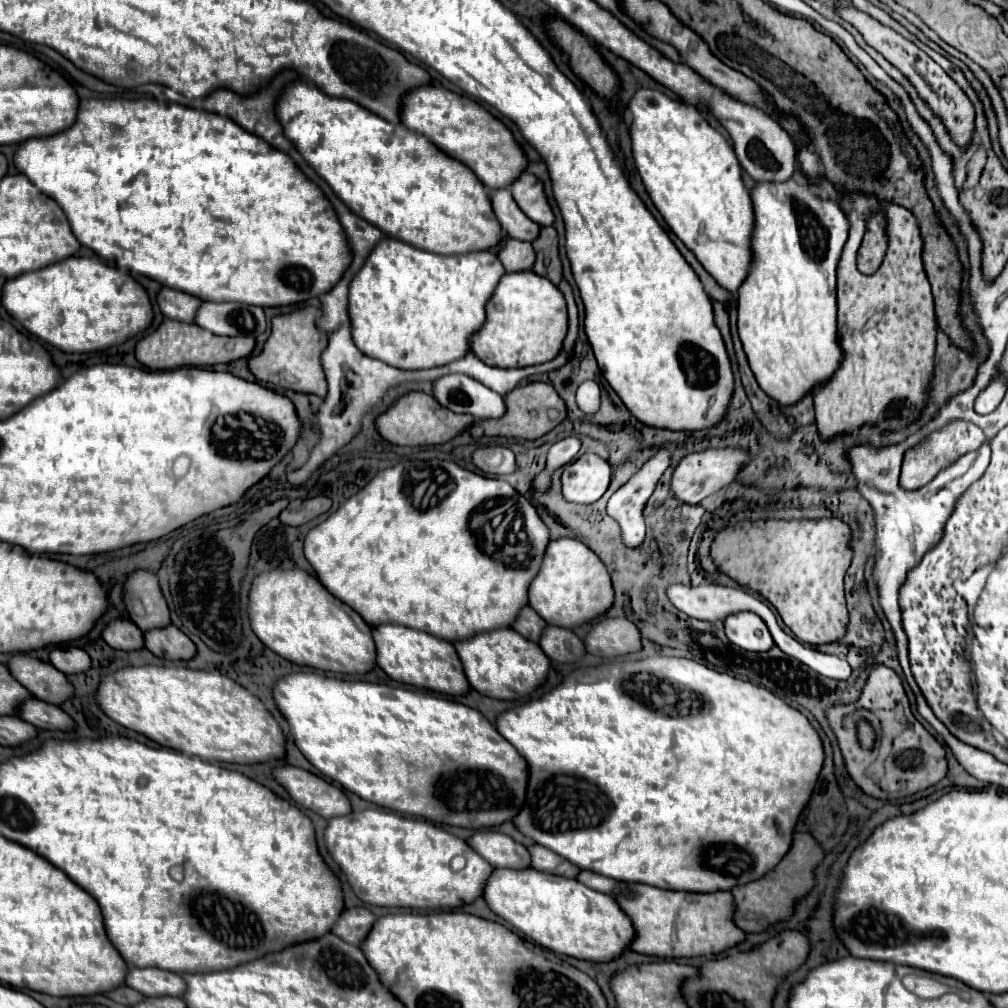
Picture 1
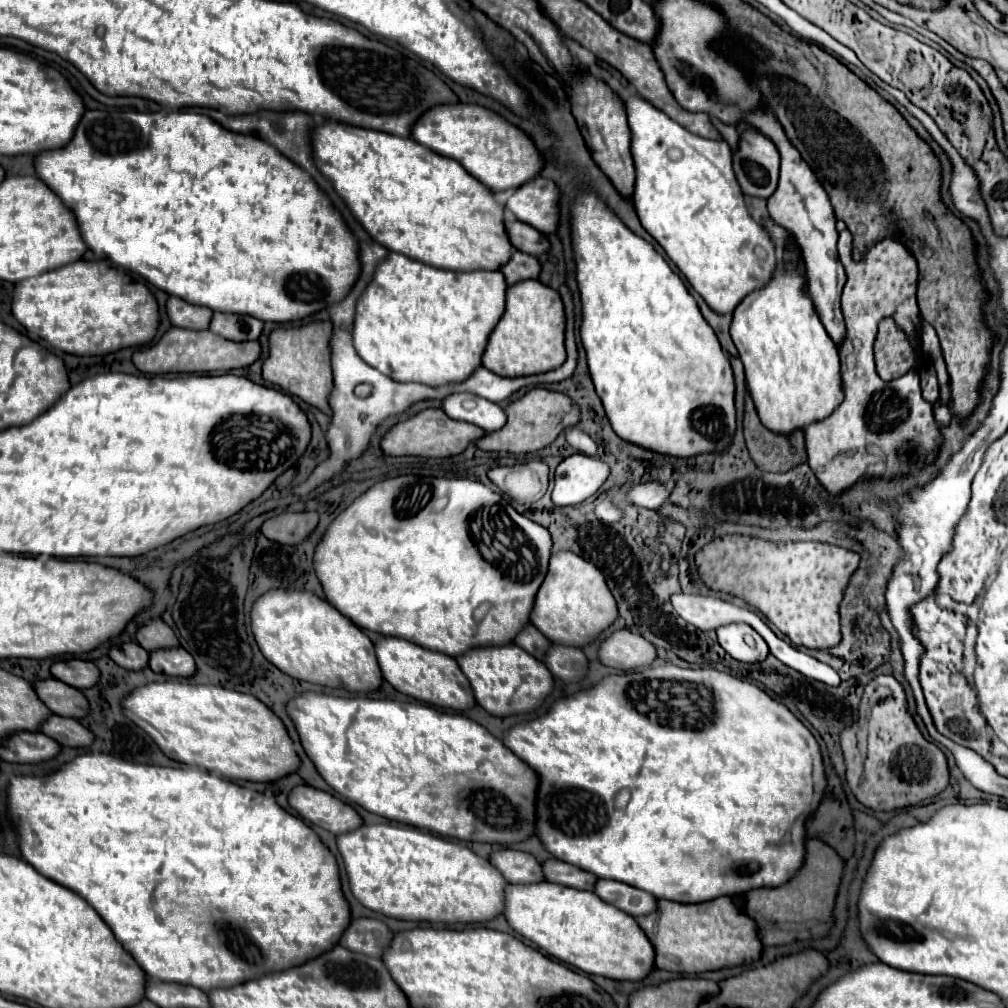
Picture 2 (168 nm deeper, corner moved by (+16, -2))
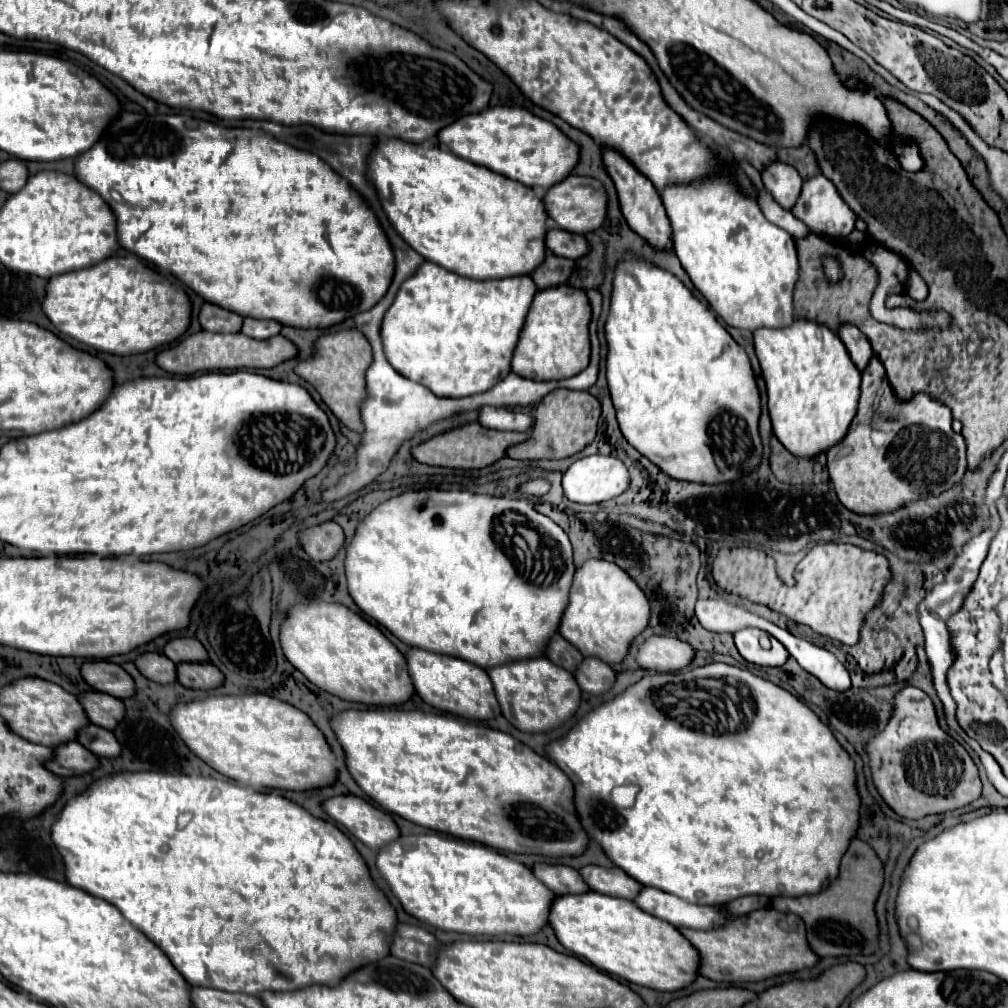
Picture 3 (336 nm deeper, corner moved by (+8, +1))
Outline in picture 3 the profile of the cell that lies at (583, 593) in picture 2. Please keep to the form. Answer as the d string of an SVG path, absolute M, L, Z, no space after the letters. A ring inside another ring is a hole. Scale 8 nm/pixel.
M586 560L576 570L570 590L570 604L564 612L560 634L576 646L586 658L598 658L606 664L620 664L632 640L648 628L650 600L646 592L618 566L606 560Z

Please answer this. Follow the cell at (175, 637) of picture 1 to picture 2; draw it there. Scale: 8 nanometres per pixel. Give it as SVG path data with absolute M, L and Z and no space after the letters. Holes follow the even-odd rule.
M168 647L168 649L150 651L148 665L154 673L166 673L172 677L190 677L196 669L192 655L182 647Z

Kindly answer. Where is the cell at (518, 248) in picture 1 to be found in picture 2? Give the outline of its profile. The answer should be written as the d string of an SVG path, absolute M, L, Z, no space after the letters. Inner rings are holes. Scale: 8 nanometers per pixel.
M512 251L508 263L500 267L502 275L506 277L506 283L518 283L524 279L536 279L538 277L538 259L532 255L526 255L522 251Z

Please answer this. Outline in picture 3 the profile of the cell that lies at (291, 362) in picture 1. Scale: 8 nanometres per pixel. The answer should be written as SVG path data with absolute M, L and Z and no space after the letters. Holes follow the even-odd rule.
M344 330L336 334L320 336L316 344L316 356L312 360L300 362L296 366L296 374L310 382L328 404L328 408L336 414L336 418L350 430L362 434L364 424L360 416L360 406L366 400L366 370L372 364L372 348L364 334L358 330Z

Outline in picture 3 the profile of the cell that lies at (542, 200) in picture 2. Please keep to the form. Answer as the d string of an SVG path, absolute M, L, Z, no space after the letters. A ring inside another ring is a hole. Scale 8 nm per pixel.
M570 174L566 180L562 180L560 184L554 184L548 190L544 202L546 202L548 216L554 222L558 222L562 230L578 232L578 234L588 234L592 230L598 230L604 224L606 214L608 214L608 194L606 194L604 184L588 176Z

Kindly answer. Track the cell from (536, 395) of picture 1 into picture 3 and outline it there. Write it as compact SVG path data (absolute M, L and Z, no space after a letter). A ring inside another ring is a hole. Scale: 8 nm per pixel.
M554 390L536 408L536 424L532 428L532 438L524 444L508 448L508 456L516 460L562 460L572 454L578 454L594 440L600 412L600 402L590 392Z

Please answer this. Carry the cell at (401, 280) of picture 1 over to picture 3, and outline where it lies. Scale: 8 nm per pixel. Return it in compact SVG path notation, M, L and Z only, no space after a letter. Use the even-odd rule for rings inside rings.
M424 262L414 276L410 276L398 290L394 304L382 322L382 344L388 362L402 376L426 386L436 396L462 398L490 390L512 372L512 356L518 344L530 304L538 288L530 276L502 278L502 280L472 280L448 272L446 268Z

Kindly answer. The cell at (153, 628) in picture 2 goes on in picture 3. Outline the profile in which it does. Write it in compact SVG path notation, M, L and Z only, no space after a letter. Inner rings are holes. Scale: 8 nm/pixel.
M174 638L166 644L164 654L180 664L180 662L210 662L206 648L196 638Z

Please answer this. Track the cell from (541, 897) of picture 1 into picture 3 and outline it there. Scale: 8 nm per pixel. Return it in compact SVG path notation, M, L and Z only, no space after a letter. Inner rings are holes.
M600 892L558 896L550 910L550 926L572 954L632 984L660 992L676 992L698 978L700 954L682 932L624 898Z

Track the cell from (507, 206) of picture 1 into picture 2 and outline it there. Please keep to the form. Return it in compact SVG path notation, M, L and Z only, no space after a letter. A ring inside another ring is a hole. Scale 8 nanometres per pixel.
M506 221L504 225L506 225L506 233L508 233L514 249L524 251L528 255L540 255L540 253L548 251L548 239L534 227L530 227L522 221Z

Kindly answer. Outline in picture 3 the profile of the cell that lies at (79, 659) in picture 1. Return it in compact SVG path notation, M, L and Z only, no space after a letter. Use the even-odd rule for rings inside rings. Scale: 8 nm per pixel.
M86 662L82 666L82 676L94 690L112 694L114 698L130 698L136 692L132 676L112 662Z

